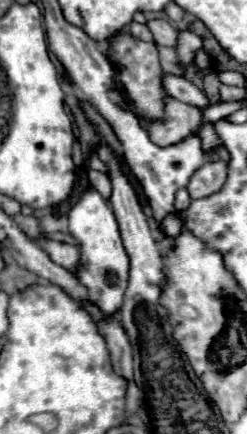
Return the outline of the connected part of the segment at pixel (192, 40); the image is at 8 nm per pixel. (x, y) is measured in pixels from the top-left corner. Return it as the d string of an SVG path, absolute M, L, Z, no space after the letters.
M190 30L180 32L176 52L178 52L180 60L182 60L182 66L188 66L188 64L194 62L194 56L196 56L196 52L198 52L200 48L202 48L202 38L200 38L200 36L196 36L196 34L190 32Z

